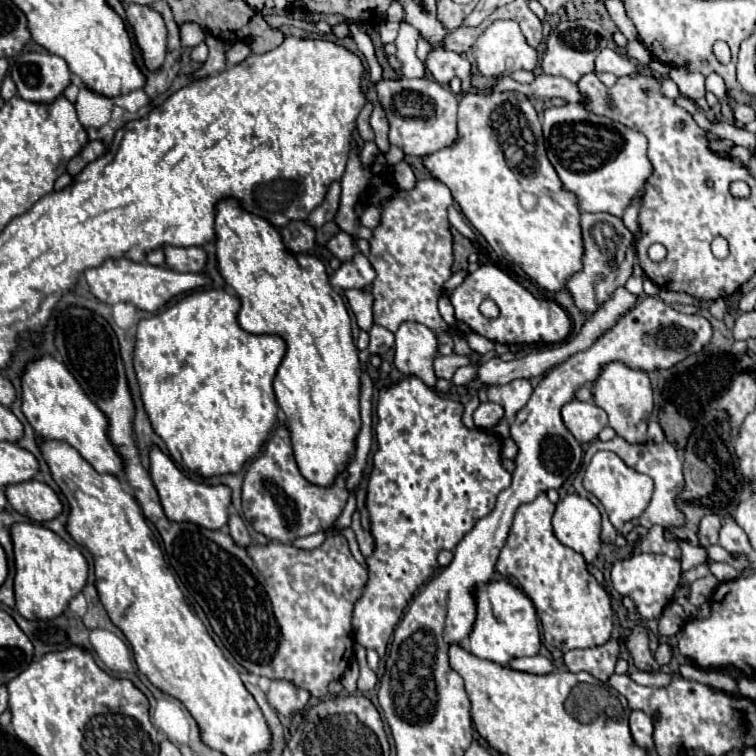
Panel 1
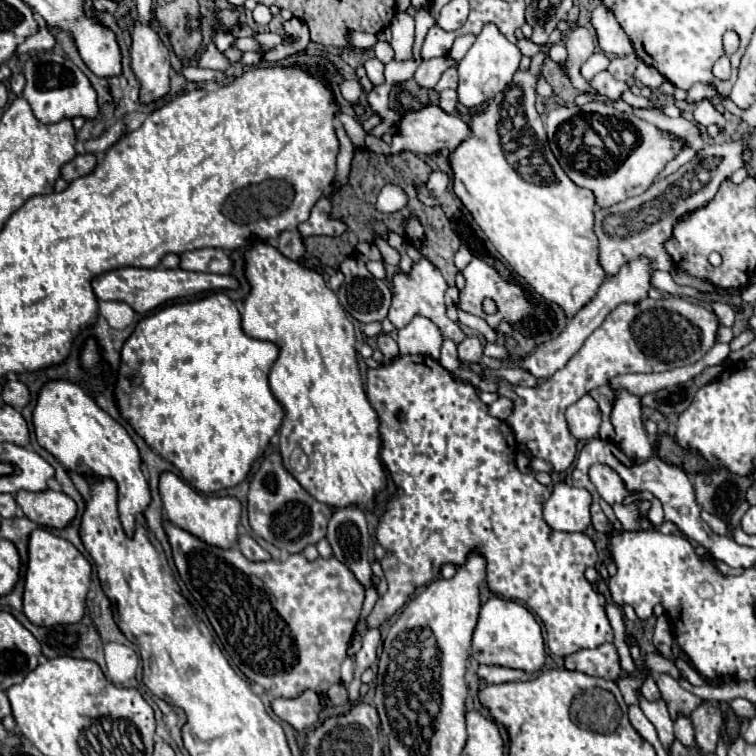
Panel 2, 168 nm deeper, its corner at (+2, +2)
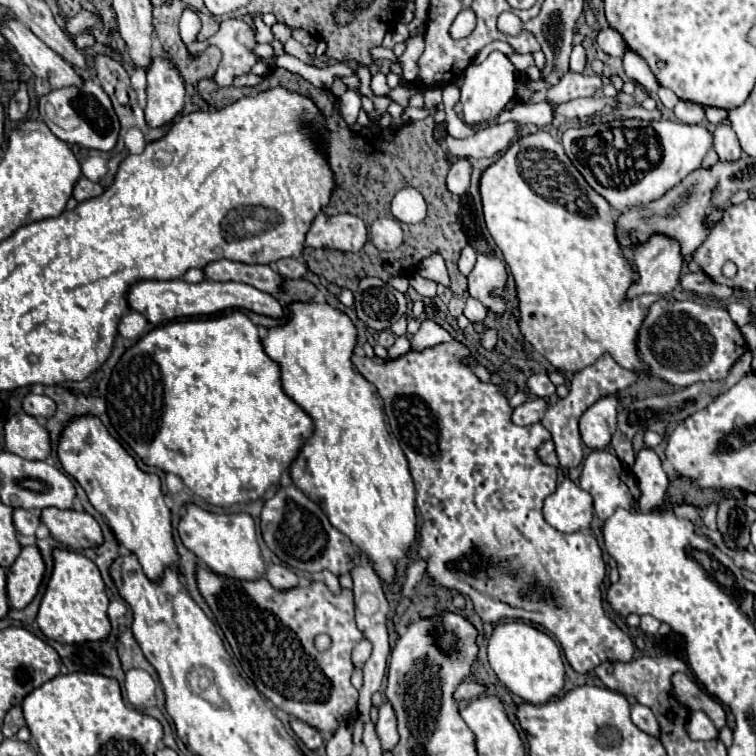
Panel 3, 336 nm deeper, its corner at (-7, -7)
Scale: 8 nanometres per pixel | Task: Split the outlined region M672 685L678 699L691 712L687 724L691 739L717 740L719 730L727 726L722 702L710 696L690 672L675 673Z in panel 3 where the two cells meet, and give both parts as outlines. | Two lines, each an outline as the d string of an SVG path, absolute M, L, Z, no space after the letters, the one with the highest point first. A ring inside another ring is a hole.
M679 672L672 677L676 696L688 707L689 712L704 711L714 722L716 729L722 730L727 726L724 705L717 697L710 696L705 688L695 681L692 673Z
M704 711L690 714L687 730L693 740L717 740L719 735L719 729L716 729L712 719Z

